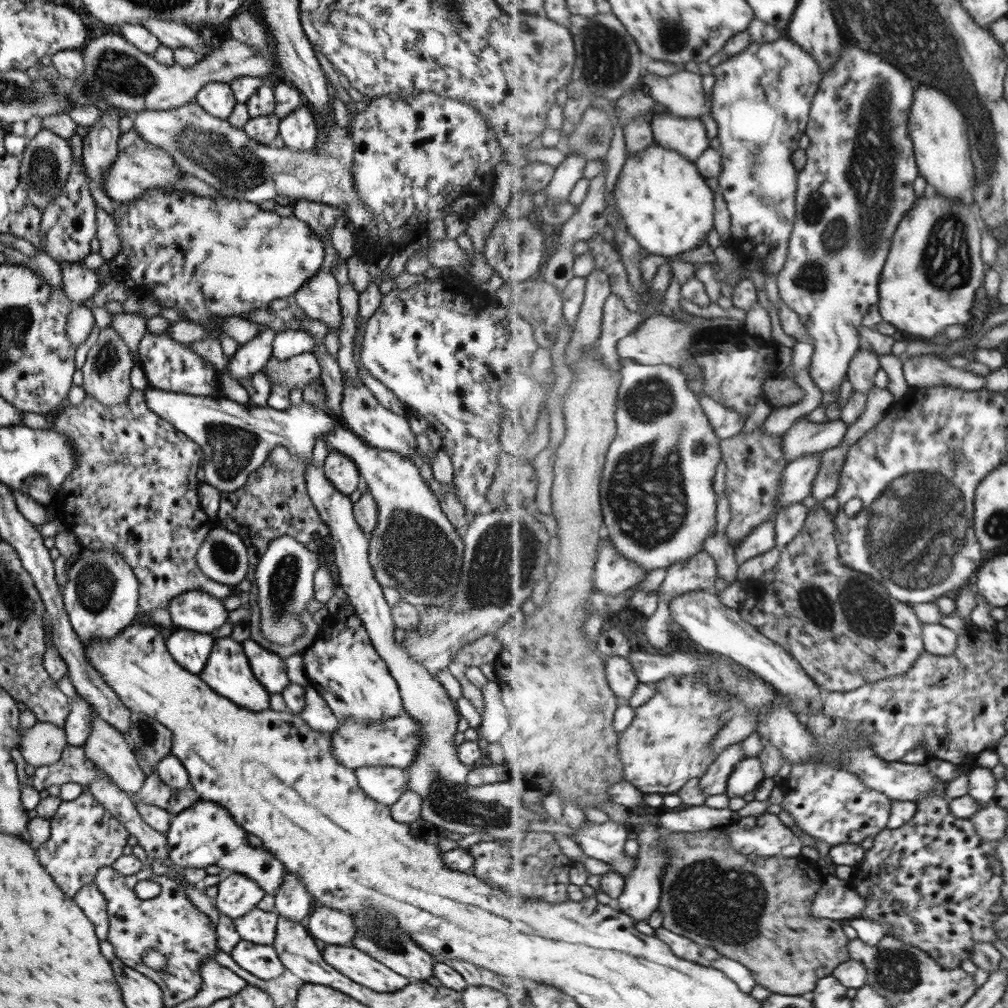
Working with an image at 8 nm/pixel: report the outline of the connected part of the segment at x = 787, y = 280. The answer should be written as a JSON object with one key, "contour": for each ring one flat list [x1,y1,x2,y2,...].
{"contour":[[847,46,847,48,843,48,843,51,841,51,841,57,835,63,835,66,832,66,832,68,824,73,824,79,818,88,818,93,815,95,812,104,810,122,806,130,811,139,810,147,806,149,808,161,798,171,798,192,796,193,797,220,790,238,789,258,787,258,786,266,778,274,777,286,780,298,789,305,789,308,797,311,797,314,801,317,801,322,808,328,809,334,813,337,814,355,809,372,822,392,839,391,839,386,843,384,843,380,847,380,848,378,851,361,860,349,861,334,859,334,857,328,863,324,863,318,869,312,869,308,875,302,879,302,879,287,882,281,882,272,889,258,893,236,895,236,895,232,897,232,903,216,913,208,913,204,917,200,917,194,913,190,913,182,919,178,920,170,918,161,915,162,914,142,911,140,909,132,910,113,911,107,914,106,915,93,916,89,913,88,911,80,899,68,891,66,889,62,885,62,881,56,877,56,873,52,861,50,857,46]]}

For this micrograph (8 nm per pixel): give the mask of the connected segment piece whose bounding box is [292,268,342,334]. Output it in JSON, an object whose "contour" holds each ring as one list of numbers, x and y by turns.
{"contour":[[321,268,315,275,306,280,304,285,301,285,293,294,292,303,297,306,301,313,309,319,320,320,326,324,326,328,333,327,336,334,340,331,340,306,338,303,338,286,333,275,329,270]]}

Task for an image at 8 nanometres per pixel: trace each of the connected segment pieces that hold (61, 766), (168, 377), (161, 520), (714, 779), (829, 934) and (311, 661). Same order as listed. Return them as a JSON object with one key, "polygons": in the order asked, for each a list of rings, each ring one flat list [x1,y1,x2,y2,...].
{"polygons":[[[65,745,57,762,47,766,34,767,30,785,40,791,51,784,65,784,75,782,85,786,96,780,100,772,90,760,85,758,82,747]],[[146,331,139,341,137,356,138,364,143,369,147,384,151,388,196,397,223,396,217,383,218,371,193,351,189,351,185,343,175,342,173,338,163,333,153,334]],[[132,389,128,398,121,404,114,404,113,406,105,406,97,402,93,397,86,394,84,399,79,404,64,403,61,410,57,413,57,417,53,418,53,426,56,433,62,434,72,446,71,456,75,458,75,470,67,474,63,483,59,485,57,494,50,502,53,508,55,518,57,518,68,532,71,532,78,538,78,543,82,549,101,550,107,549,110,551,117,551,123,560,131,567,133,574,138,582,138,608,143,612,151,612,154,608,166,608,171,599,178,597,179,594,188,591,198,591,209,594,219,601,223,601,231,594,236,592,234,586,218,584,207,578,196,565,194,556,199,548,199,545,204,541,203,537,207,536,209,530,212,530,216,525,216,521,210,520,204,513,203,509,197,499,197,487,199,482,196,478,196,473,202,465,202,453,190,438,187,438,183,433,180,433,169,422,164,421,158,417,151,409,148,408,146,398,142,390]],[[742,742,729,745,716,759,710,769,700,778,700,790,705,796,715,796,715,794,726,794,728,780,743,759]],[[720,828,688,833,665,831,666,845,662,848,670,861,662,876,660,911,664,914,663,927,667,930,742,963,755,975,758,984,771,993,784,996,812,995,819,981,832,976,840,965,851,960,851,941,843,932,843,924,812,913,814,898,827,879,817,861,803,856,787,859,738,853,732,848,730,834]],[[347,596,345,603,335,614,324,618,317,637,300,657,308,686,313,687,326,702,338,723,344,722,345,718,381,722,395,718,404,710,397,683,389,674,383,659,372,647,368,634,349,604]]]}

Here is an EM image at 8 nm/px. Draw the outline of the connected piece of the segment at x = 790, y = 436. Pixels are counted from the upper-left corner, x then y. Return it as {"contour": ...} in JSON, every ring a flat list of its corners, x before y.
{"contour":[[802,418,797,420,789,432,783,434,782,449,787,462,793,462,804,455,813,453,823,454,835,448,849,433,849,425,843,419,826,420,822,423,813,423]]}

